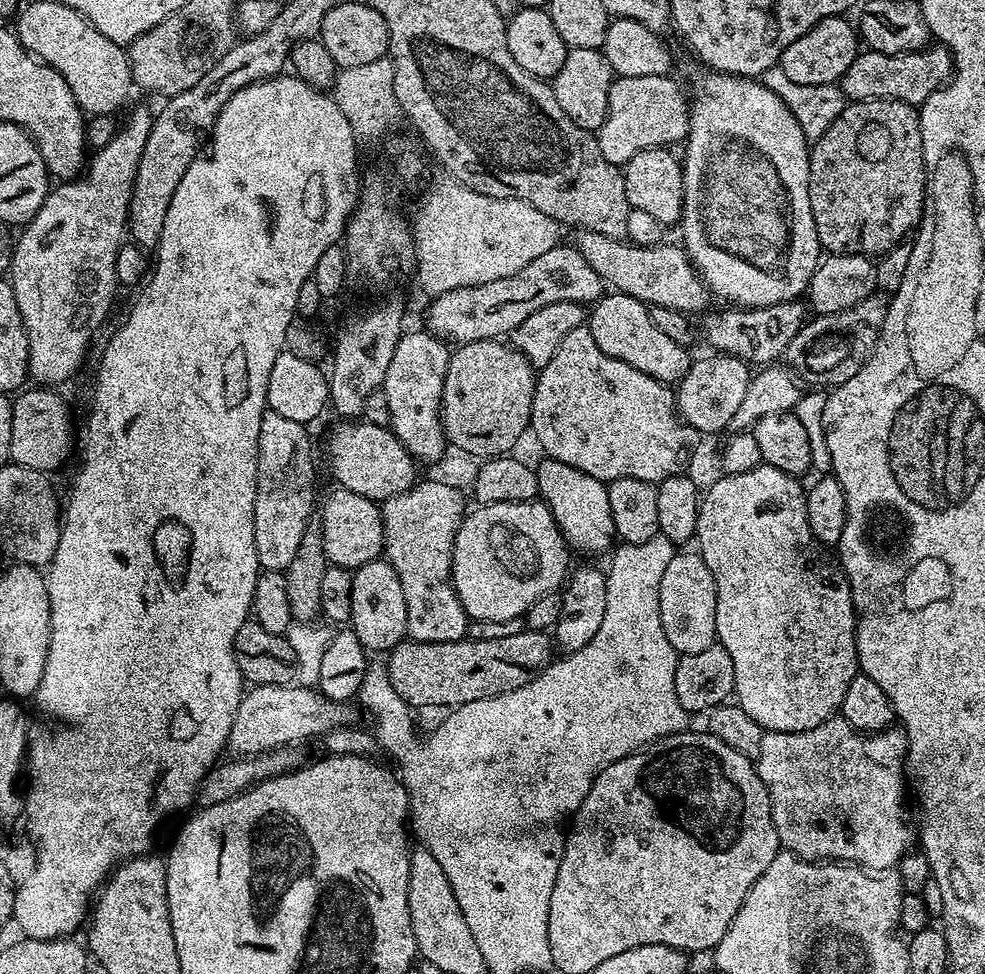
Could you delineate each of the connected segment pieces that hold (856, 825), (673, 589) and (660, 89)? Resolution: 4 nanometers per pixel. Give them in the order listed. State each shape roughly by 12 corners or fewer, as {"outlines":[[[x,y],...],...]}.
{"outlines":[[[843,718],[764,732],[780,847],[892,870],[908,738]],[[677,551],[658,590],[680,656],[717,643],[714,574]],[[671,75],[616,76],[595,133],[606,162],[688,138]]]}

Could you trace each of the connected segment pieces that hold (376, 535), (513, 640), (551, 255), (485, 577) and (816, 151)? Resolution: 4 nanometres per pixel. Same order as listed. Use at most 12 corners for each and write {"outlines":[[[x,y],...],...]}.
{"outlines":[[[333,487],[322,518],[329,564],[381,559],[380,504]],[[553,637],[409,639],[386,663],[409,709],[454,710],[526,686]],[[557,246],[508,278],[429,303],[457,345],[507,337],[550,302],[591,305],[600,275]],[[543,500],[480,504],[452,585],[469,621],[527,617],[570,572]],[[857,100],[811,145],[820,247],[879,258],[926,212],[920,113]]]}

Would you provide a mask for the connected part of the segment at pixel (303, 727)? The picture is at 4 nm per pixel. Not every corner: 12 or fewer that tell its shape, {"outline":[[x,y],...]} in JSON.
{"outline":[[253,685],[227,749],[256,755],[351,725],[351,703]]}

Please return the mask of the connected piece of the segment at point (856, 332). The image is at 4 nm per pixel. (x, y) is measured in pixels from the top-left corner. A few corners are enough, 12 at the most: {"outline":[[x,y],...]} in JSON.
{"outline":[[873,294],[813,315],[783,363],[816,386],[850,382],[887,313]]}

